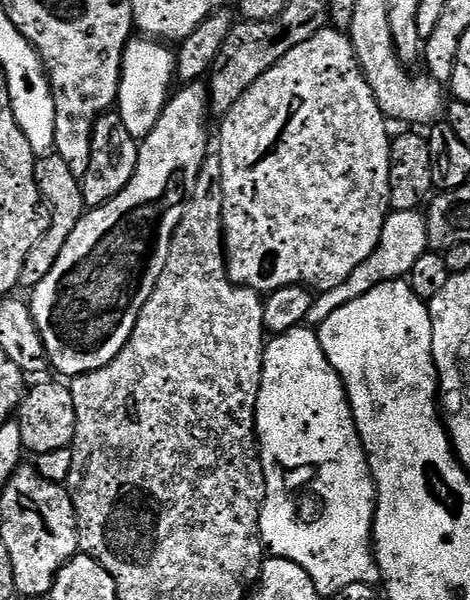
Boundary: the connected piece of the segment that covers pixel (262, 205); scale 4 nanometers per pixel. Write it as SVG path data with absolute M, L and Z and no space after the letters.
M326 28L311 36L307 44L299 44L299 48L291 48L275 68L263 72L243 96L220 119L221 122L221 151L219 157L223 168L223 220L221 232L225 244L225 264L229 279L238 286L246 286L258 292L272 292L288 286L307 286L314 291L330 290L355 268L375 252L379 244L379 236L383 232L385 216L390 209L389 204L389 147L391 145L391 133L385 125L387 119L385 113L379 108L375 96L371 92L369 82L365 79L365 72L357 63L357 57L353 51L353 40L348 33L336 28Z

